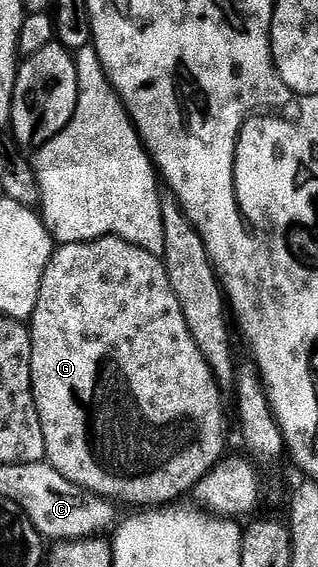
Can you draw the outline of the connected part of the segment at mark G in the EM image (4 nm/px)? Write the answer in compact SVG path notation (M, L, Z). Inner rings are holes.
M106 237L98 238L92 242L68 242L60 245L58 249L52 253L51 263L45 268L45 276L41 280L41 292L37 296L37 308L32 312L29 319L29 329L31 331L31 391L35 397L35 407L39 413L41 420L41 432L45 436L45 452L47 453L46 461L51 464L53 469L80 489L99 495L103 499L107 499L112 504L120 504L124 502L127 506L137 506L133 508L159 508L164 504L174 503L183 493L194 491L195 485L207 475L210 470L215 469L224 457L223 449L227 446L227 418L223 415L223 398L224 391L220 390L219 385L215 383L215 377L211 375L209 364L205 364L205 356L201 356L201 352L197 348L197 344L193 340L193 336L189 336L189 324L185 324L185 312L181 312L181 304L177 304L177 296L173 292L173 288L169 284L169 276L167 269L163 267L163 259L158 254L150 254L145 252L139 246L134 246L131 242L126 242L120 238Z

